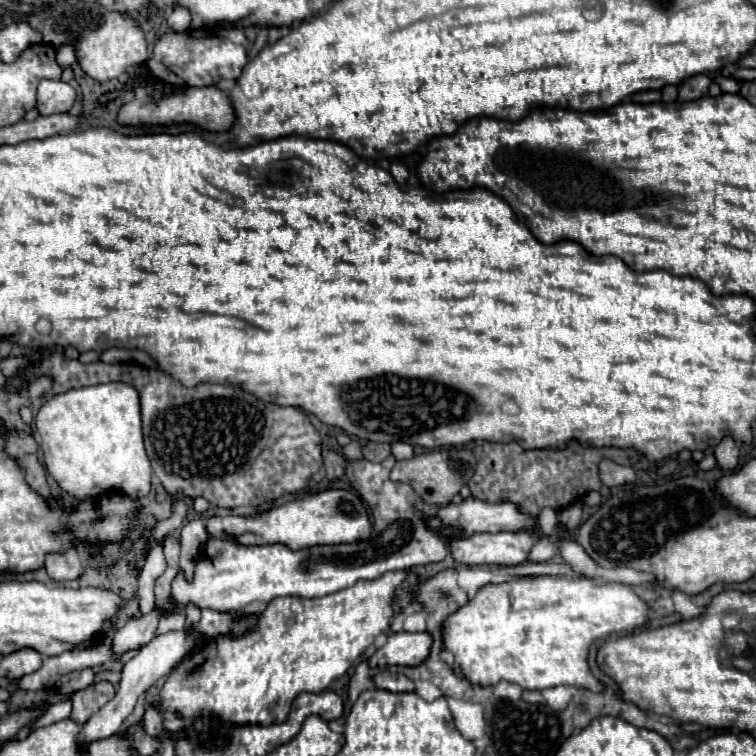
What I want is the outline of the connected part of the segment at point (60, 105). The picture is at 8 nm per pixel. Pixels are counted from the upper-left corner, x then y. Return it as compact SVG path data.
M43 80L37 90L37 112L41 116L69 112L75 102L75 90L61 80Z

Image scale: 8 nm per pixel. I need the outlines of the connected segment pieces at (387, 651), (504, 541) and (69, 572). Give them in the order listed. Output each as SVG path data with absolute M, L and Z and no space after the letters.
M397 632L391 634L383 648L375 650L375 654L369 658L369 666L417 666L421 664L431 646L431 636L427 632Z
M495 532L475 534L465 540L451 540L451 556L459 564L521 564L529 560L529 552L537 536L529 532Z
M71 544L63 552L51 552L45 556L45 570L53 580L73 580L83 572L79 554Z

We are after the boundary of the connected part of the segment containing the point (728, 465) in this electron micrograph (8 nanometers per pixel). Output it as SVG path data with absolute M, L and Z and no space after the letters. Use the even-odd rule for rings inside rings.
M727 436L715 446L715 460L721 470L735 470L739 464L739 448L737 444Z

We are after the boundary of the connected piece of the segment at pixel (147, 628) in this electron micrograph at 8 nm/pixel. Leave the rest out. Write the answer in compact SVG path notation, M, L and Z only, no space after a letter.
M155 610L153 614L141 616L137 620L129 620L121 630L115 632L113 650L115 652L125 652L129 648L139 648L139 646L145 646L147 642L151 642L155 638L157 620L161 616L167 616L167 614L161 612L161 610Z

